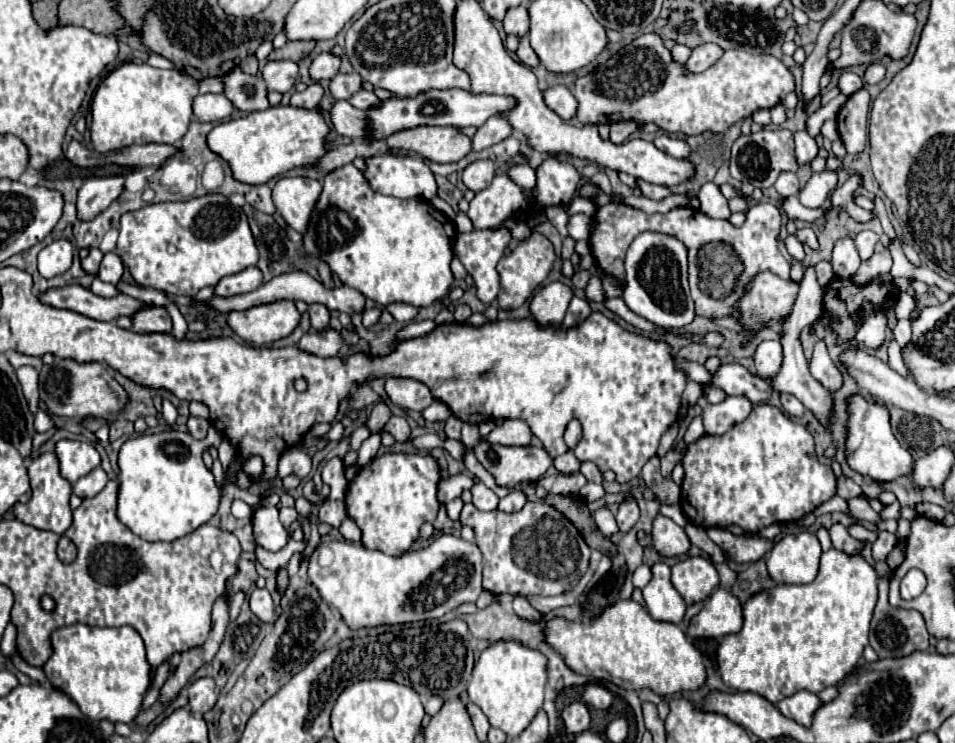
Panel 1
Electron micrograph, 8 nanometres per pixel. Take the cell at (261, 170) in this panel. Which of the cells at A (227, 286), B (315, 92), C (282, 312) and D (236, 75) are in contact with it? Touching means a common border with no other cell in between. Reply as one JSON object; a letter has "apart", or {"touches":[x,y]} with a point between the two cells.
{"A":"apart","B":{"touches":[301,107]},"C":"apart","D":{"touches":[257,111]}}

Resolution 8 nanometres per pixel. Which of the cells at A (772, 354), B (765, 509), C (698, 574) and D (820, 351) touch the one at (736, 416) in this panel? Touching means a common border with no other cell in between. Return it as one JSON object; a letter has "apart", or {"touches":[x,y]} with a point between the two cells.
{"A":"apart","B":{"touches":[731,427]},"C":"apart","D":"apart"}

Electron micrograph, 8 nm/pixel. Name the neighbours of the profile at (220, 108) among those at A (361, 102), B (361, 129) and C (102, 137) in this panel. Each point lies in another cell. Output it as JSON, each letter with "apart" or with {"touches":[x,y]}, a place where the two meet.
{"A":"apart","B":"apart","C":{"touches":[192,105]}}

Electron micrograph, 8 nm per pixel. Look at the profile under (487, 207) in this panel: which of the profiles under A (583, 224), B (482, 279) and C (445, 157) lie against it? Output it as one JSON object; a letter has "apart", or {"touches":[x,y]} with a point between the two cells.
{"A":"apart","B":{"touches":[482,229]},"C":"apart"}

